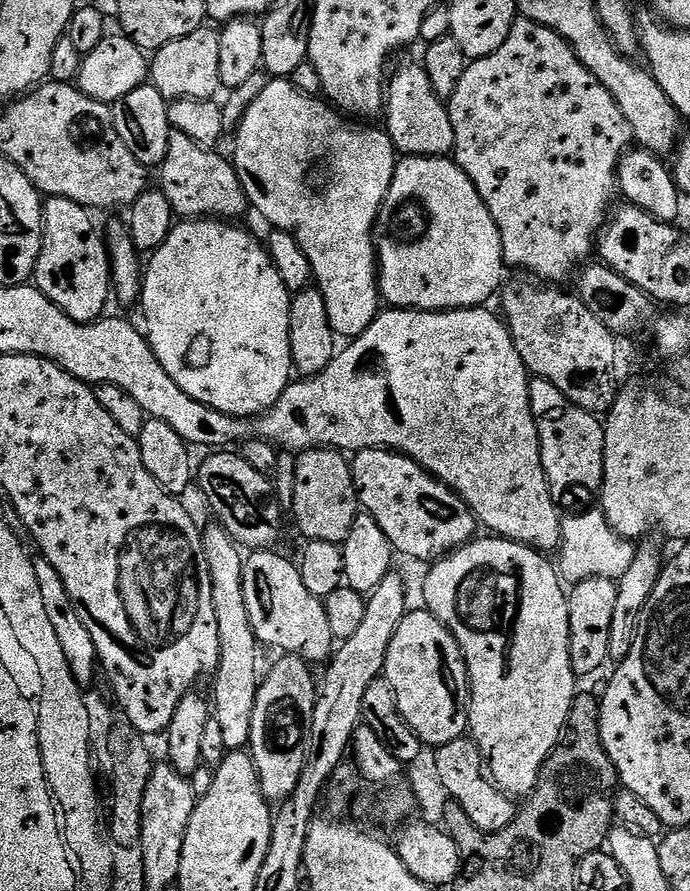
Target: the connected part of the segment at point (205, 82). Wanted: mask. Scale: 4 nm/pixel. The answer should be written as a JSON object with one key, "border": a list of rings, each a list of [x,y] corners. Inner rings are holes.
{"border":[[[215,27],[194,30],[194,34],[186,34],[186,38],[178,38],[178,42],[170,42],[154,53],[150,60],[150,83],[169,102],[182,98],[211,100],[222,88],[218,74],[219,49],[220,34]]]}

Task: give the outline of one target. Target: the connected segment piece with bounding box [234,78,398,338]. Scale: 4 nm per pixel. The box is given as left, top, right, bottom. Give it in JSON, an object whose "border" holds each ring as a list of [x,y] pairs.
{"border":[[[272,78],[269,79],[266,90],[262,90],[262,94],[258,94],[258,98],[254,98],[254,102],[250,102],[250,110],[246,110],[246,114],[242,117],[234,132],[234,135],[236,135],[236,156],[234,155],[236,173],[242,182],[242,190],[246,194],[249,205],[254,209],[254,212],[256,208],[257,214],[266,223],[272,224],[268,226],[271,226],[275,231],[290,234],[296,239],[298,246],[302,246],[302,254],[306,254],[306,258],[310,258],[315,287],[319,289],[322,298],[325,299],[330,326],[333,328],[335,335],[340,338],[343,338],[343,336],[355,338],[363,334],[370,326],[370,322],[376,320],[382,308],[374,229],[376,216],[379,214],[386,194],[390,190],[390,182],[394,178],[394,170],[398,163],[396,147],[392,145],[392,140],[389,138],[387,131],[381,130],[379,127],[377,127],[378,129],[363,128],[360,124],[363,123],[353,122],[351,119],[345,118],[335,107],[329,106],[323,99],[302,94],[302,90],[298,90],[292,85],[291,79]]]}

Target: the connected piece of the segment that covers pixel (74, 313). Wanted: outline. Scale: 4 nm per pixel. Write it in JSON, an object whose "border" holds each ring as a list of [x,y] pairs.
{"border":[[[54,196],[45,199],[43,206],[44,237],[34,273],[35,287],[39,288],[42,294],[46,294],[46,298],[50,298],[50,302],[57,304],[67,316],[74,318],[74,322],[90,324],[105,315],[104,307],[107,306],[108,296],[110,300],[110,293],[113,291],[112,262],[108,258],[105,233],[96,229],[96,224],[92,221],[93,213],[70,198]]]}

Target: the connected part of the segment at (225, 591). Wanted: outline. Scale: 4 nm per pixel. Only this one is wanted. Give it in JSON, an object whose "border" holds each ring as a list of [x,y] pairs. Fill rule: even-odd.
{"border":[[[212,522],[202,532],[202,546],[206,554],[206,566],[210,570],[210,590],[214,598],[214,618],[218,618],[218,654],[220,661],[214,673],[216,685],[212,688],[214,724],[220,727],[220,740],[228,750],[244,750],[249,747],[250,726],[254,718],[254,702],[260,689],[262,645],[250,626],[250,613],[246,611],[246,598],[242,590],[242,574],[245,557],[241,545],[231,534]]]}

